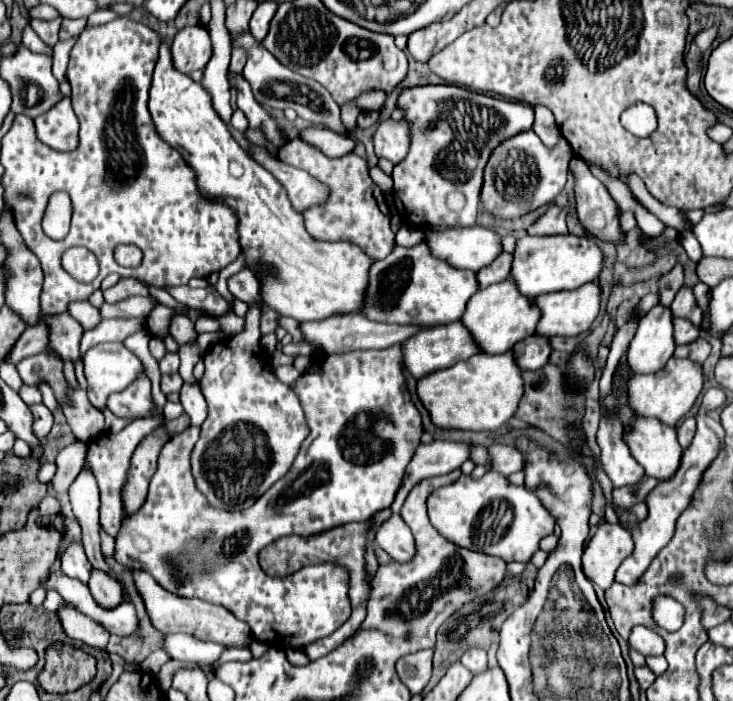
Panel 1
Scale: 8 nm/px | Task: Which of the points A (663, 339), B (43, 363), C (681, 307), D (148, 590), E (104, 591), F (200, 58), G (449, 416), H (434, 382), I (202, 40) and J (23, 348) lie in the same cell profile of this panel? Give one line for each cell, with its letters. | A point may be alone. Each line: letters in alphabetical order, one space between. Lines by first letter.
A
B
C
D
E
F I
G H
J

